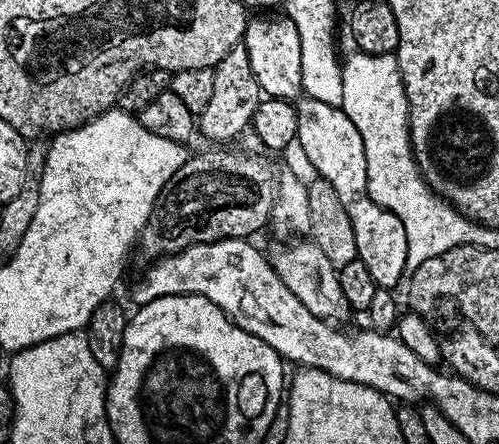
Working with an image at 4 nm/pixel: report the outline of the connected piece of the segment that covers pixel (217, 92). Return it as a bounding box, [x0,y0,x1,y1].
[199,45,262,144]

